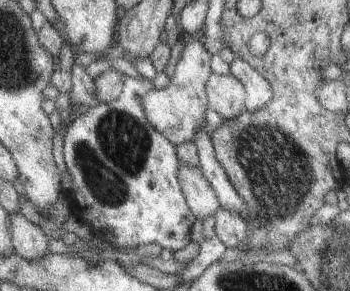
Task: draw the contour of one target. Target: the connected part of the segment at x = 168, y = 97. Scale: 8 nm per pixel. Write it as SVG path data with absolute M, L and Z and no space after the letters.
M186 39L175 72L170 75L169 85L164 89L150 91L144 97L144 112L148 119L168 141L177 147L188 141L196 141L199 129L208 128L205 113L210 109L207 82L213 73L211 62L212 56L206 50L205 43Z

